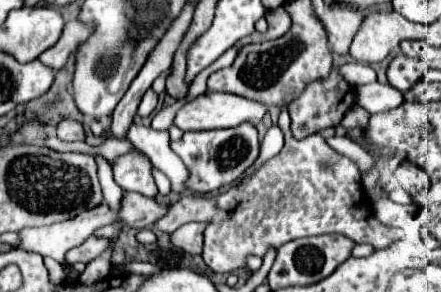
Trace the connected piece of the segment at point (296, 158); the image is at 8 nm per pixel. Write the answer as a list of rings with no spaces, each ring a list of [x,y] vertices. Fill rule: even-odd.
[[[281,113],[277,123],[285,135],[285,145],[255,173],[255,177],[213,199],[185,195],[173,203],[165,217],[155,221],[155,227],[173,233],[187,221],[209,219],[203,261],[215,273],[243,269],[247,255],[263,257],[271,245],[277,249],[287,241],[309,235],[343,233],[355,243],[369,243],[375,249],[389,247],[395,241],[393,231],[373,215],[357,165],[349,157],[333,151],[317,133],[297,141],[289,129],[289,113]]]

